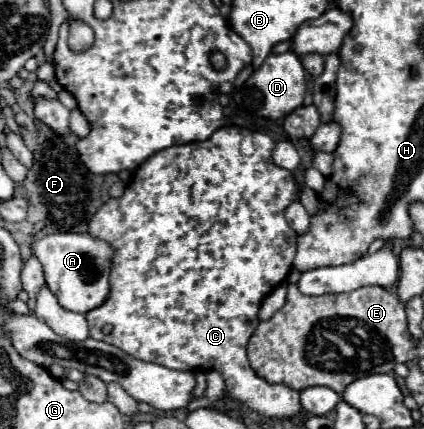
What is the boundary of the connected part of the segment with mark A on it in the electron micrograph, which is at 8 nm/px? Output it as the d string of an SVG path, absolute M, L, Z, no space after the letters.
M58 232L48 234L42 240L36 240L32 244L34 256L44 266L46 284L48 288L58 296L58 302L72 312L88 312L90 308L96 308L106 300L110 286L108 286L108 274L110 274L110 256L112 248L92 238L90 234L72 234L72 232Z

